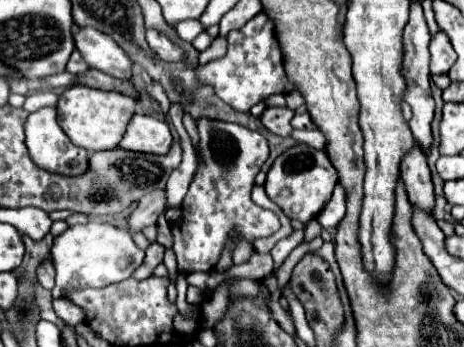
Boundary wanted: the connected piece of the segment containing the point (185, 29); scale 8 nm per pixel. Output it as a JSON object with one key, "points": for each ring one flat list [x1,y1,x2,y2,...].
{"points":[[181,21,177,27,177,33,179,33,179,37,181,39,185,39,185,41,193,41,199,33,201,33,201,25,199,25,199,21]]}

